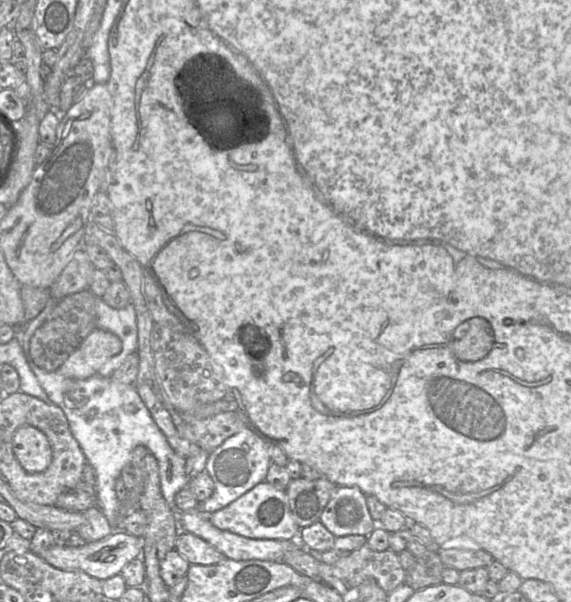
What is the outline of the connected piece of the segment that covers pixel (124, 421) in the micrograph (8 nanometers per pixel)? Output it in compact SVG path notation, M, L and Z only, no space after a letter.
M51 301L28 325L19 327L17 335L31 370L53 404L59 406L65 413L72 435L79 443L87 462L95 470L97 506L108 522L118 515L121 520L121 502L115 492L115 482L121 476L122 469L131 464L134 448L143 445L156 457L162 496L169 507L178 514L175 495L188 487L190 480L185 472L186 459L179 456L170 446L136 387L116 382L110 377L101 377L99 374L87 379L72 379L58 370L53 372L43 370L34 363L30 354L30 341L52 312L54 302L57 301Z

